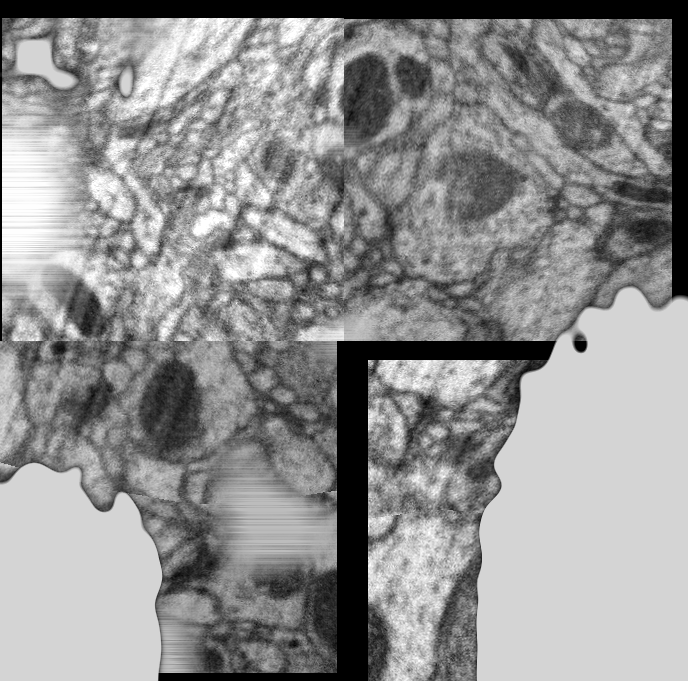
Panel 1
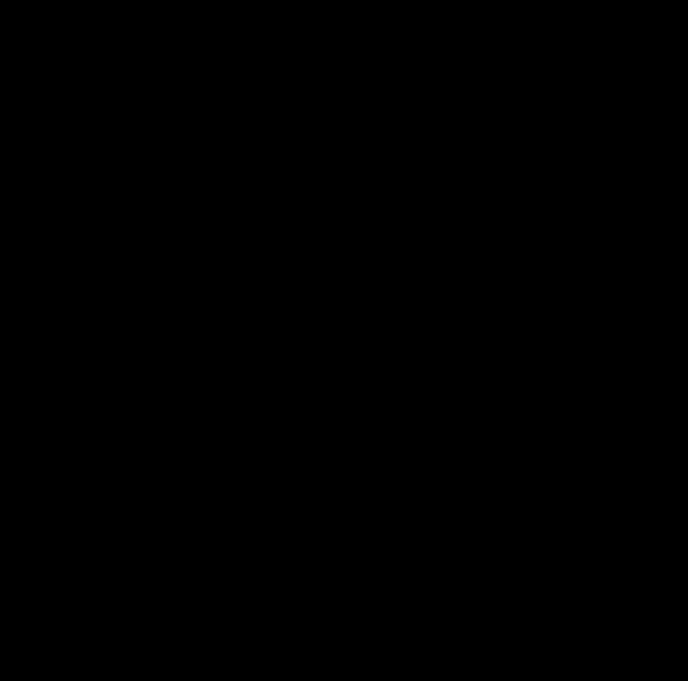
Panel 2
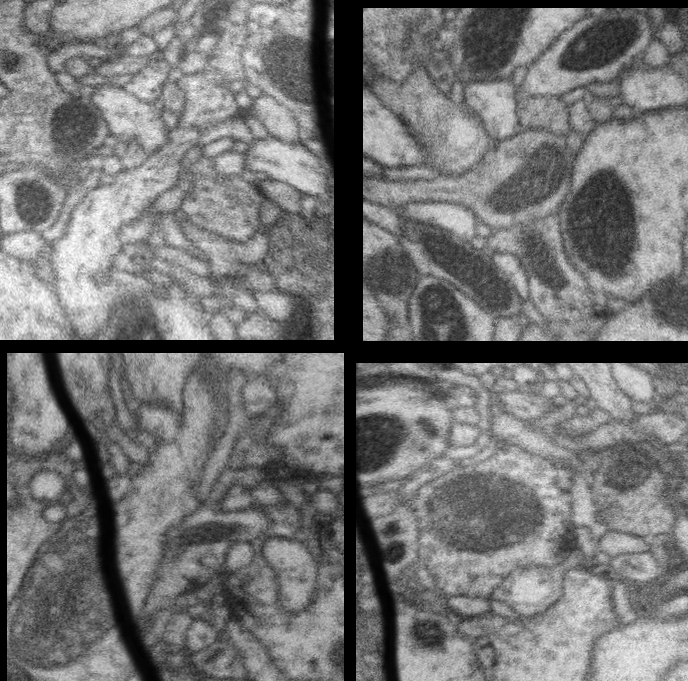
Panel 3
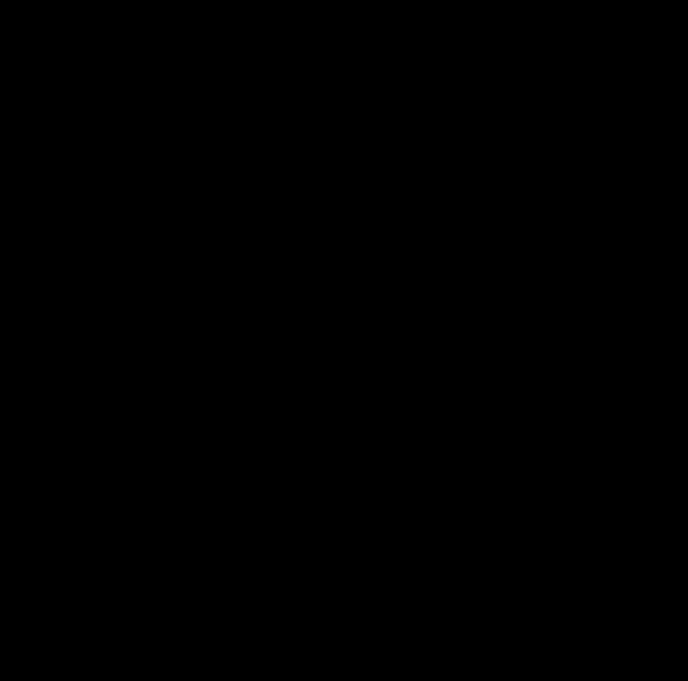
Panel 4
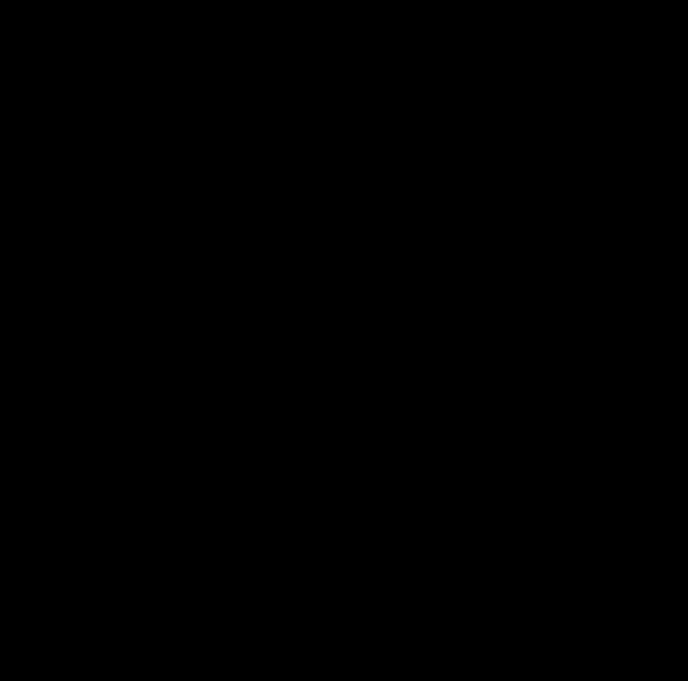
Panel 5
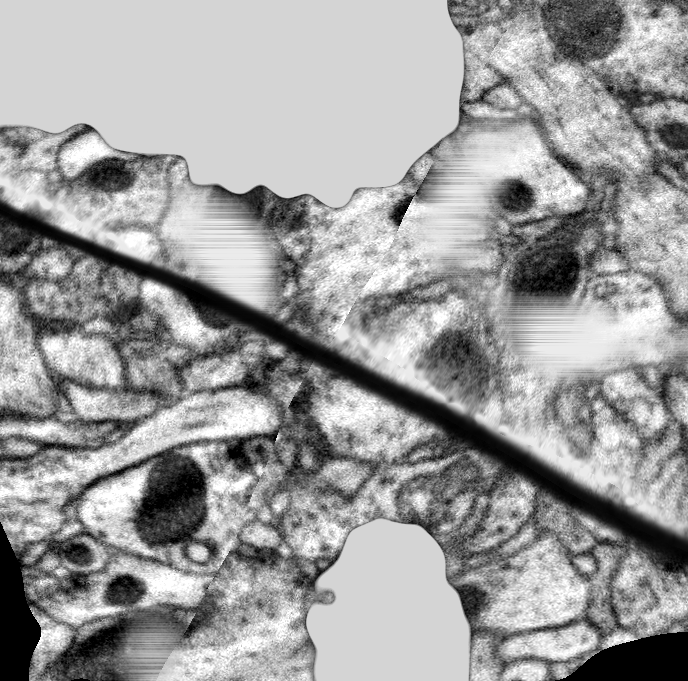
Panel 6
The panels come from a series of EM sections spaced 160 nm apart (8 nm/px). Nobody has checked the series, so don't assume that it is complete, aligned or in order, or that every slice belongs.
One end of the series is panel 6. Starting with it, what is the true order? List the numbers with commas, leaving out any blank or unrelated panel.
6, 1, 3

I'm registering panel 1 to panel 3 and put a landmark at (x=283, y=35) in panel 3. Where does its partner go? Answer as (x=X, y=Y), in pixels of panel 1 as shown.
(x=268, y=129)

